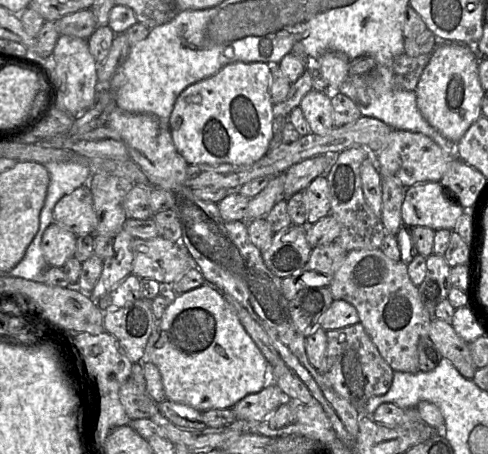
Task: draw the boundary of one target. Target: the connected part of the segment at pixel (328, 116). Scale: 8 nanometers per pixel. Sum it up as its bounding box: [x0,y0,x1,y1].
[299,90,334,135]

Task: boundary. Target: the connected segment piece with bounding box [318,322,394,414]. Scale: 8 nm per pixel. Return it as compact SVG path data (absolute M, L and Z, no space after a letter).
M360 322L326 331L326 336L325 357L318 371L340 396L364 414L364 407L371 397L384 395L390 389L394 371L382 358Z

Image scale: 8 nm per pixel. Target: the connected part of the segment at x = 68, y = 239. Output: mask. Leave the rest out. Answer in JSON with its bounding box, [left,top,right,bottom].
[41,222,77,267]

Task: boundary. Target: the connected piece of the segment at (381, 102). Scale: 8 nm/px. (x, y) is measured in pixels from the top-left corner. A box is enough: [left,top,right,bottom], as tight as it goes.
[339,80,456,151]

